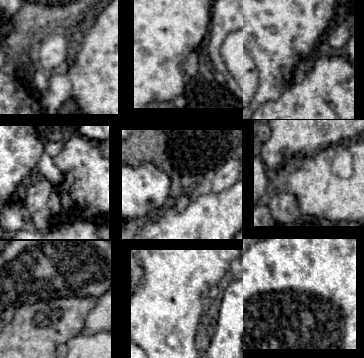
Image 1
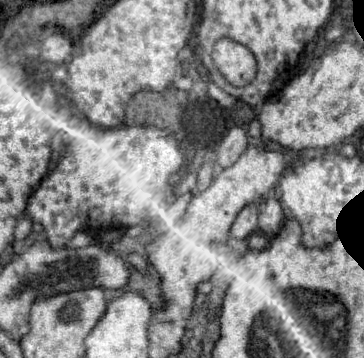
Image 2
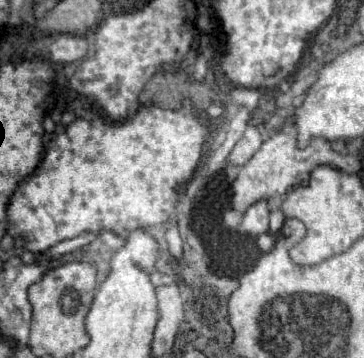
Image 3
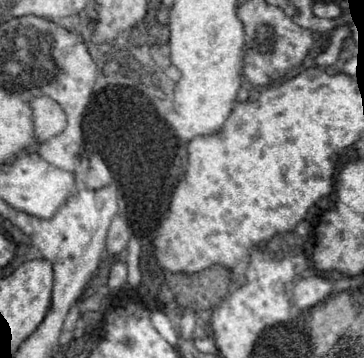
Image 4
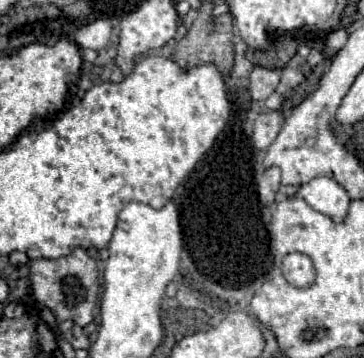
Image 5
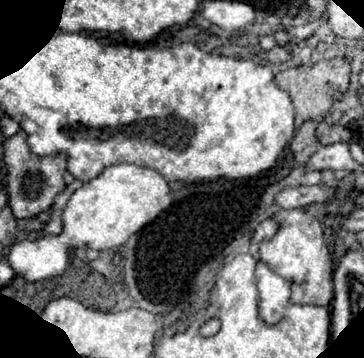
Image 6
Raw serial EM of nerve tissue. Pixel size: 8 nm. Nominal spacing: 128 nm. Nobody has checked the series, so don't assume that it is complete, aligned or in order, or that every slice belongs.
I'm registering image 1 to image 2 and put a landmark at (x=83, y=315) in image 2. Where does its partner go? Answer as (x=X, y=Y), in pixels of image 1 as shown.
(x=67, y=312)

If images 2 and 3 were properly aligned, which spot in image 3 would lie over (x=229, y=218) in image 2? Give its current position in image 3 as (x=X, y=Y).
(x=234, y=223)

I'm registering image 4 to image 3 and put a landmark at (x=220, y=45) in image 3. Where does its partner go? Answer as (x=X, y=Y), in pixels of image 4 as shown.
(x=174, y=318)

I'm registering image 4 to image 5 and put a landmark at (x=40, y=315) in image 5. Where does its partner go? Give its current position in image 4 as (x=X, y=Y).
(x=291, y=15)

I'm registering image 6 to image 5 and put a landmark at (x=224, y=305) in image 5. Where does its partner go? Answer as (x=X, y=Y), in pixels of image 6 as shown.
(x=128, y=300)

